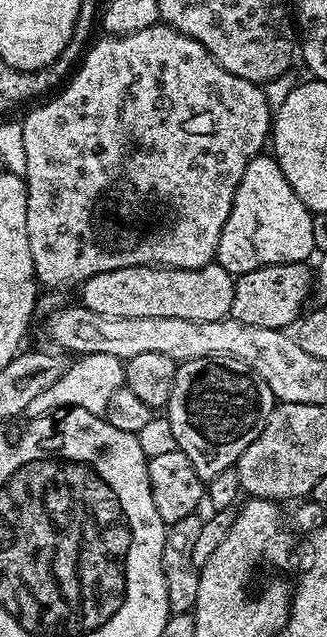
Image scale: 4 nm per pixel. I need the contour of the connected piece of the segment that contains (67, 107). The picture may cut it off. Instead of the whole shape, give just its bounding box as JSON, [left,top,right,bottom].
[21,22,273,289]

